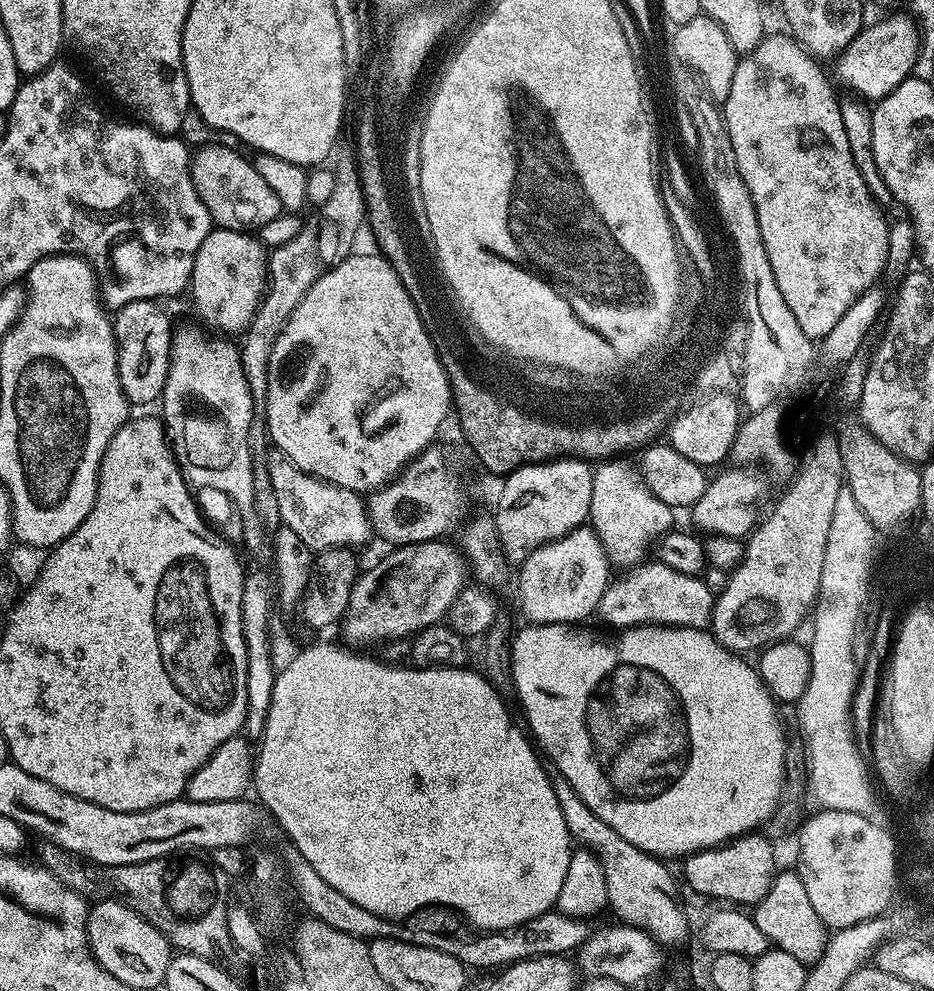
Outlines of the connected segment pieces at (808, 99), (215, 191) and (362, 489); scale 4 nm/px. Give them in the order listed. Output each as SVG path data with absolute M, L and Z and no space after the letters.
M765 35L764 41L756 47L755 51L747 53L737 63L734 82L730 82L730 94L722 102L722 115L724 129L730 134L730 142L734 146L734 158L738 162L742 182L746 182L746 190L750 190L750 198L758 214L758 230L762 230L762 246L766 246L766 258L770 258L770 270L774 270L774 282L778 282L778 290L782 290L782 298L786 298L786 306L790 306L790 314L794 314L794 319L797 320L798 326L802 326L804 333L813 338L825 338L830 334L830 330L834 330L834 325L842 319L842 314L846 314L846 310L850 310L854 301L866 289L873 287L879 281L876 279L883 271L885 272L888 263L890 220L884 217L885 209L877 204L857 167L854 166L849 140L846 139L845 127L842 124L841 101L836 100L836 92L832 89L833 81L831 79L828 81L824 77L823 70L815 64L817 61L791 35L783 35Z
M208 144L192 152L192 177L198 196L206 210L210 210L210 218L217 228L233 228L235 232L258 230L266 226L270 218L282 215L278 194L274 194L270 182L258 174L255 163L224 144Z
M351 254L338 262L332 269L322 273L316 282L310 286L309 292L299 302L291 320L286 322L285 328L274 342L273 353L269 360L268 386L268 428L271 443L290 462L294 462L303 472L309 472L319 480L328 484L337 484L351 492L371 494L385 485L391 484L403 473L404 469L433 443L432 440L440 432L444 419L450 416L454 405L452 403L452 388L448 384L448 376L432 345L431 335L427 332L406 286L398 278L394 266L386 257L379 254L373 256L358 256Z

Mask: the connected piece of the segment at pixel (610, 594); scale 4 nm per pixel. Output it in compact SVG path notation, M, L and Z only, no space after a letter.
M641 562L629 567L625 576L609 583L602 594L598 616L615 630L636 629L641 626L671 626L674 628L707 629L712 623L714 595L700 576L680 574L659 562Z

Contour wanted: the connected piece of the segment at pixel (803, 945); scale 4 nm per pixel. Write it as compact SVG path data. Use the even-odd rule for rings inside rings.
M777 871L770 890L754 906L751 918L758 926L758 930L766 934L771 947L786 950L786 954L794 954L794 958L798 958L805 966L815 964L822 958L827 948L830 937L829 929L814 911L810 897L806 894L806 886L802 886L799 871Z

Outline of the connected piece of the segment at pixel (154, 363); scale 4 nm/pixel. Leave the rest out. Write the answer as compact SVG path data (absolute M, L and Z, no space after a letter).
M135 300L115 313L116 357L125 396L133 405L152 404L164 394L168 365L172 359L172 320L154 300Z

